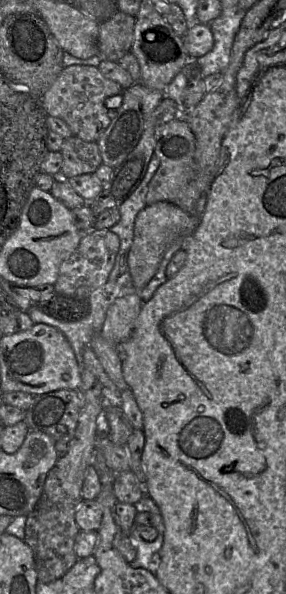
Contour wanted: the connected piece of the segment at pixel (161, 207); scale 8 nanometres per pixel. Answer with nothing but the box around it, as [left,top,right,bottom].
[128,202,198,289]

